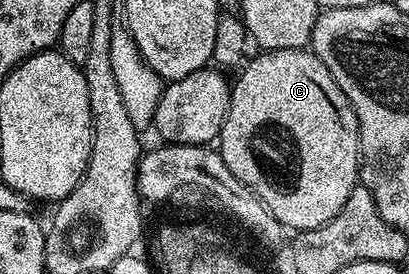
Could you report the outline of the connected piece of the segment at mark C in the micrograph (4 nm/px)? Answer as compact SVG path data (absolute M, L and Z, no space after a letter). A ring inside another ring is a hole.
M310 50L263 51L249 63L238 72L239 80L231 83L229 109L217 140L219 155L229 173L240 179L284 228L292 227L295 233L317 229L341 213L349 193L360 182L355 110L329 69Z

